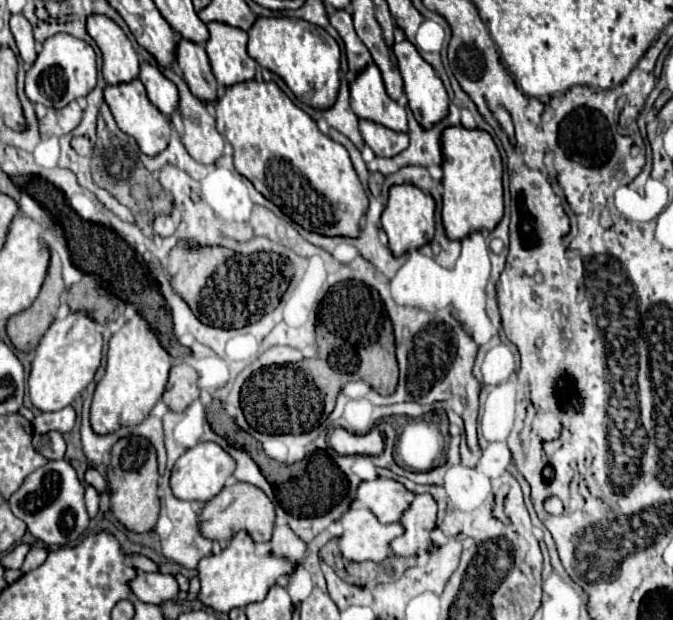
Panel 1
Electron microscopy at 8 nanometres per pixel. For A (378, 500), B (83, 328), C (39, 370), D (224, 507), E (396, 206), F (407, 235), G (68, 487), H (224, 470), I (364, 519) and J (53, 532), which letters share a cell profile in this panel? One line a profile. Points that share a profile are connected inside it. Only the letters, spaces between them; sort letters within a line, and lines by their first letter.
A
B C
D
E F
G J
H
I

